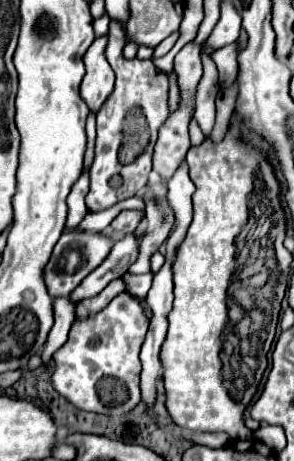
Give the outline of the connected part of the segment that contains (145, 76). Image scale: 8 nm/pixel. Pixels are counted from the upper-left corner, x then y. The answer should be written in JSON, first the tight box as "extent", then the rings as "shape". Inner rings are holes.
{"extent":[87,21,169,211],"shape":[[[111,21],[109,25],[109,43],[107,43],[107,61],[115,71],[115,89],[109,95],[109,99],[103,103],[101,111],[97,113],[97,145],[95,145],[95,161],[91,165],[91,193],[87,195],[87,207],[91,211],[103,211],[113,207],[115,203],[133,197],[139,193],[147,177],[151,173],[151,153],[153,145],[157,141],[157,129],[163,125],[163,121],[169,117],[169,73],[161,71],[155,67],[151,59],[131,59],[127,61],[121,55],[121,39],[123,39],[123,29],[119,23]],[[133,107],[139,107],[147,127],[149,127],[149,143],[145,149],[131,161],[129,165],[123,165],[119,161],[119,151],[123,147],[123,127],[127,121],[127,115],[131,113]]]}

